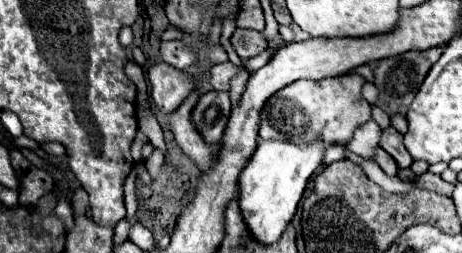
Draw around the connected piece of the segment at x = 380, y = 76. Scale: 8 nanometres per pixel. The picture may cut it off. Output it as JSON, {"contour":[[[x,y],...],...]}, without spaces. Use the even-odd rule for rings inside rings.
{"contour":[[[442,46],[428,48],[428,50],[422,50],[422,52],[410,50],[410,52],[386,58],[386,60],[378,60],[378,64],[374,66],[374,86],[380,90],[380,94],[378,94],[378,100],[374,102],[374,106],[382,108],[388,116],[394,116],[394,114],[404,116],[410,102],[414,100],[422,80],[426,78],[430,66],[440,58],[440,54],[442,54]]]}

